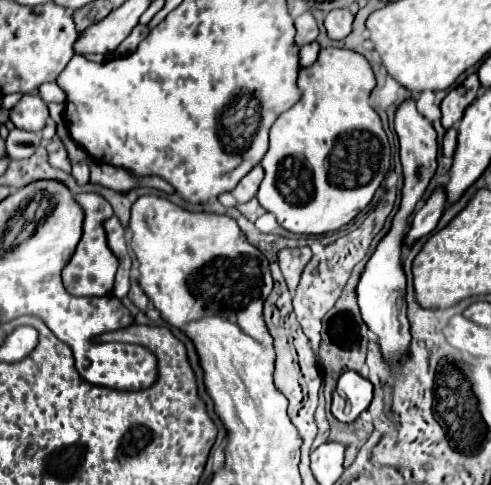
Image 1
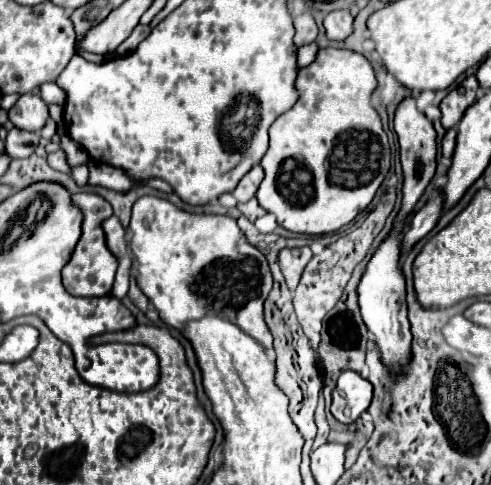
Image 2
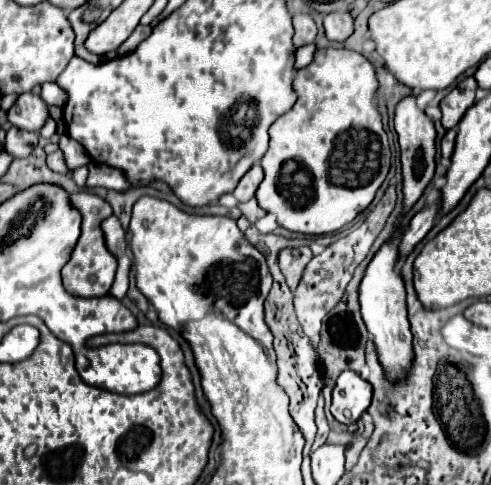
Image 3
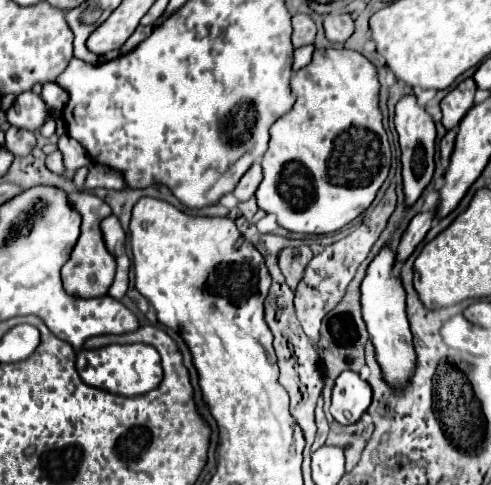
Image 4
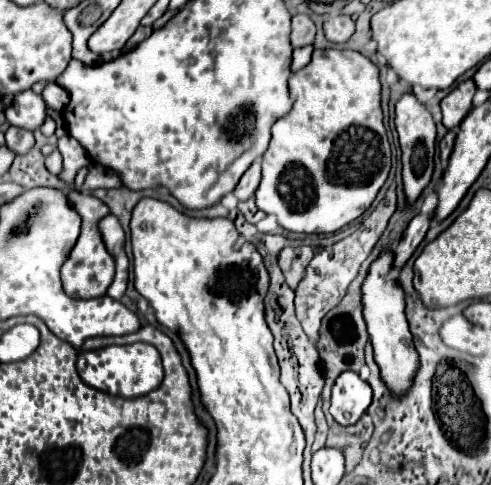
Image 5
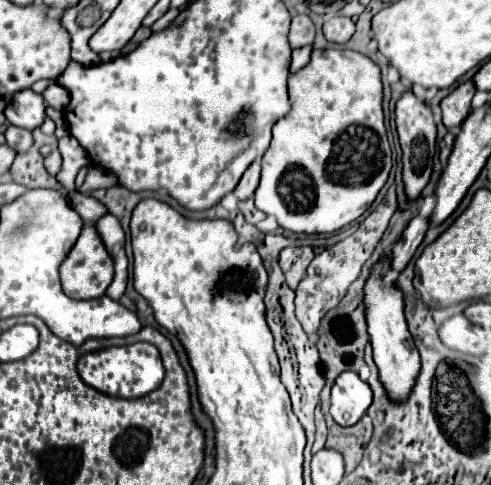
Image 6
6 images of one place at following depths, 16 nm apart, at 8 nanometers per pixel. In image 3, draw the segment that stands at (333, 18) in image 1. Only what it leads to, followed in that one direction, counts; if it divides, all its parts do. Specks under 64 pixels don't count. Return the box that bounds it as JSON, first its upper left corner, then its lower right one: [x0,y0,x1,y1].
[324,10,354,42]

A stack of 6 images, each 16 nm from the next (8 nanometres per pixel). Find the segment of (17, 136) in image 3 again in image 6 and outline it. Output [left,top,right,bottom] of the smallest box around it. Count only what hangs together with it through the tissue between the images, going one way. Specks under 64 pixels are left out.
[4,126,34,154]

